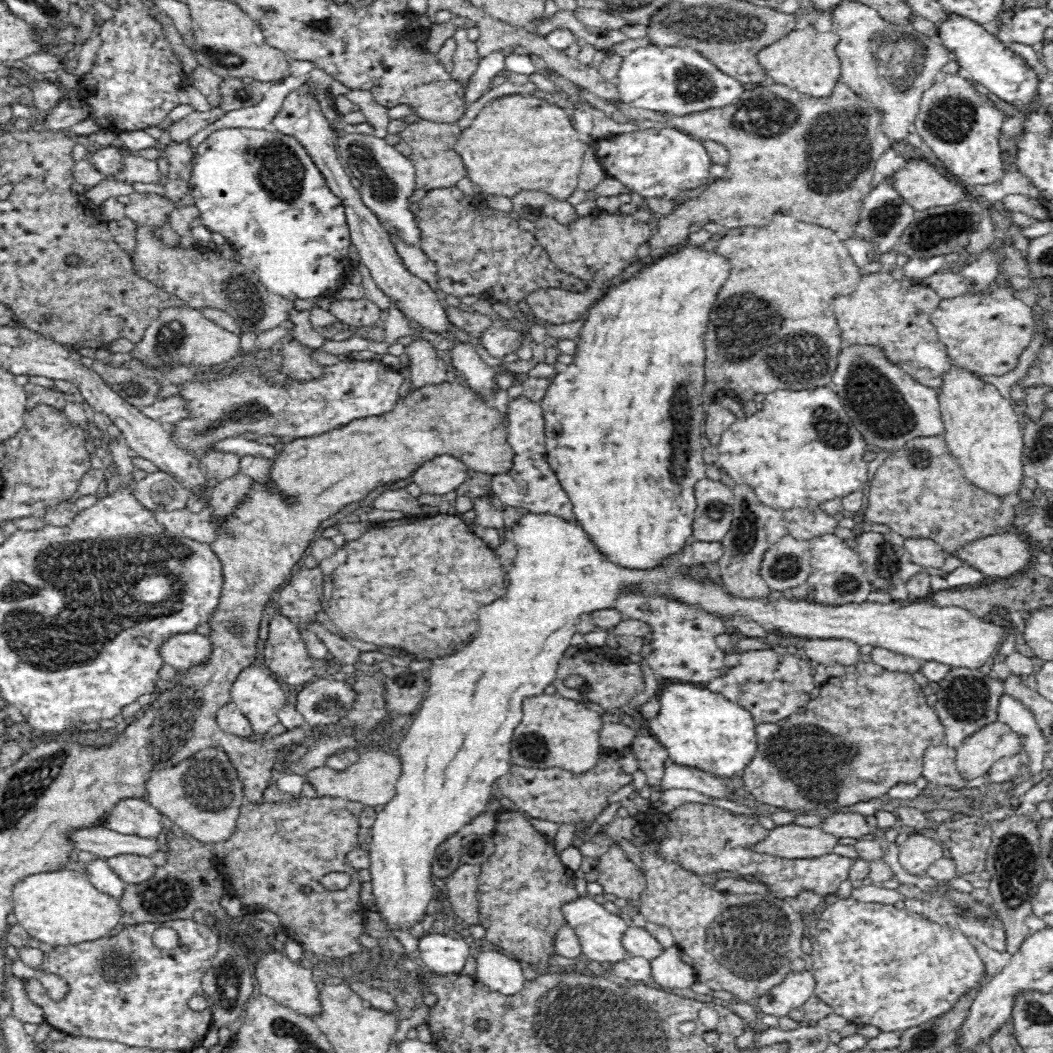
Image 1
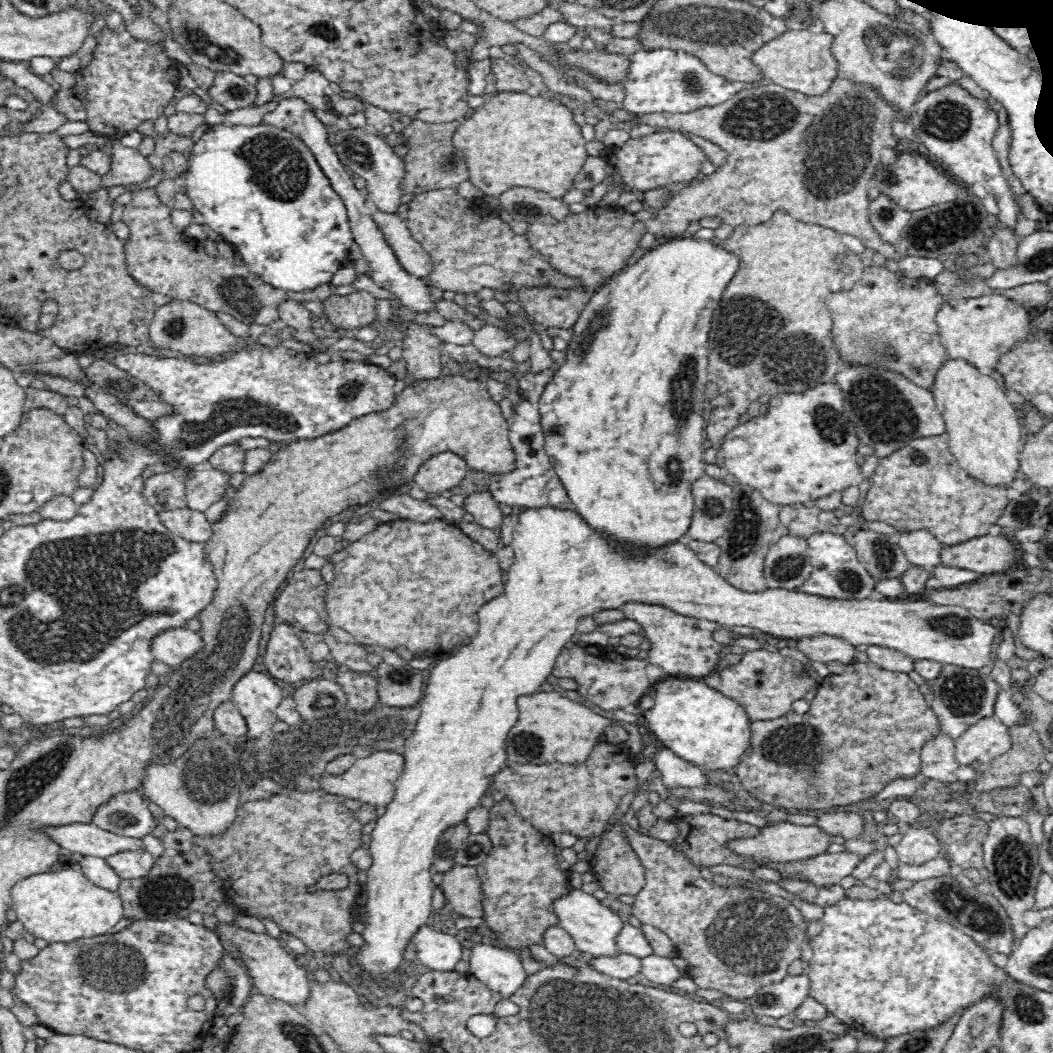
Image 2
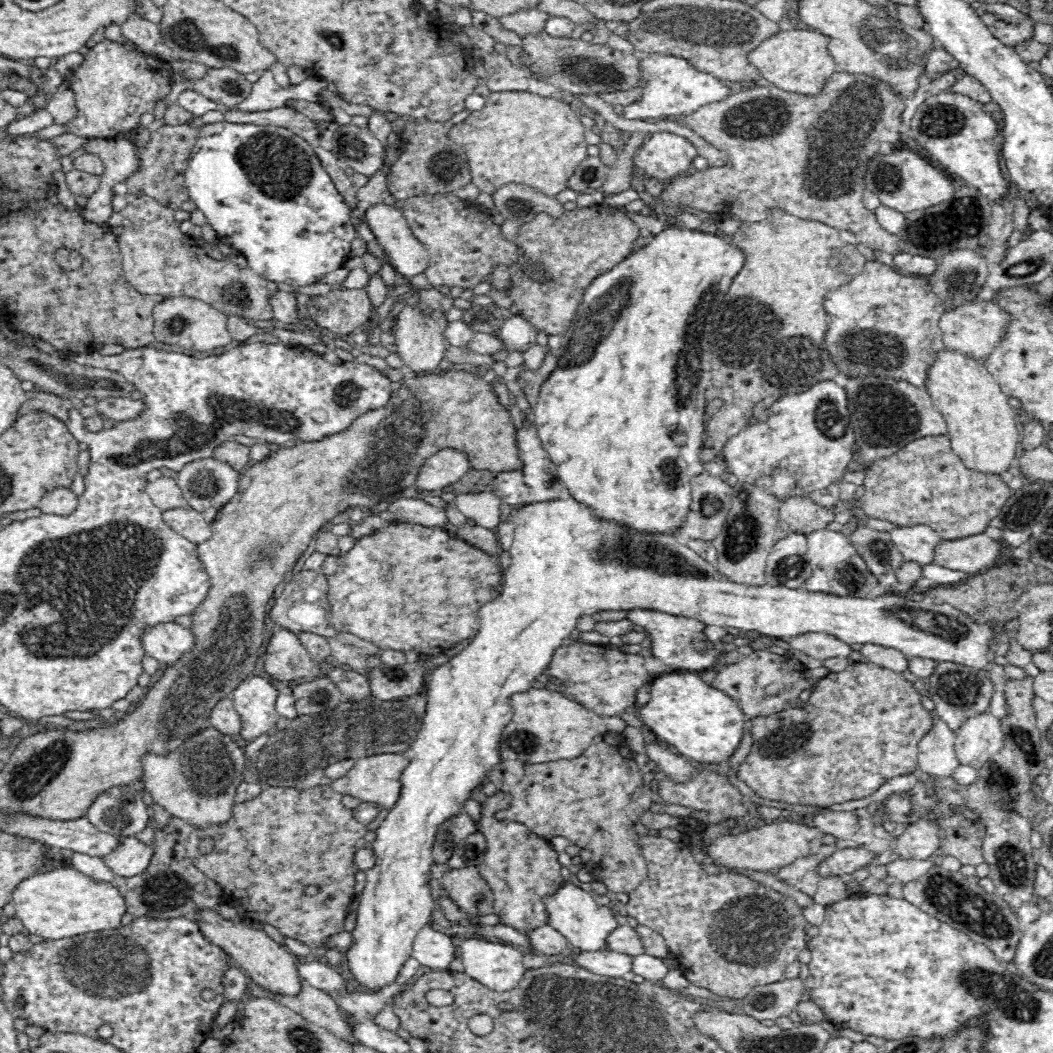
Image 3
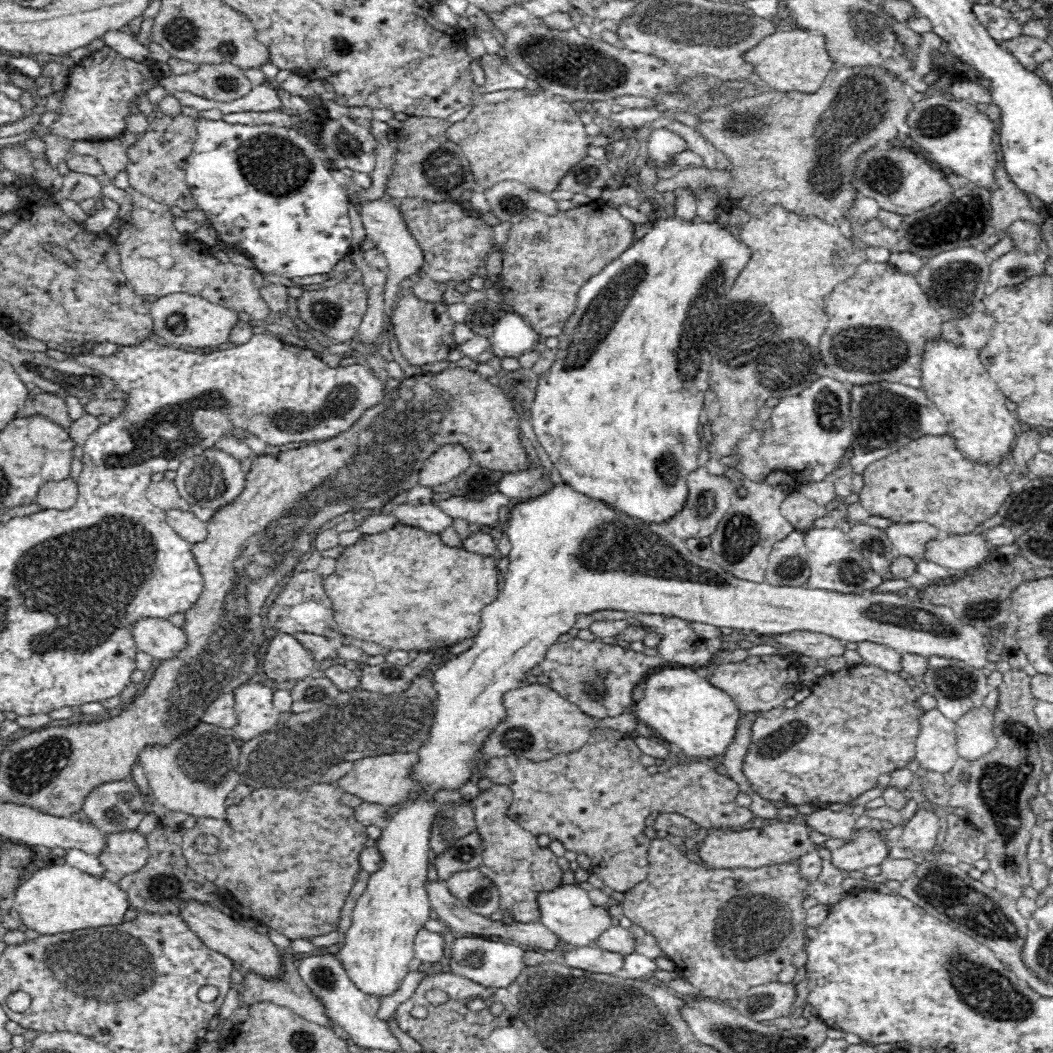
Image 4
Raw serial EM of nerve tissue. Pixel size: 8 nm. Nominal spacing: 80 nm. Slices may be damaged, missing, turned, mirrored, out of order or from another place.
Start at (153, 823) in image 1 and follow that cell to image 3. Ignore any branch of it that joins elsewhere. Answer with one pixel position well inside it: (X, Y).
(122, 811)

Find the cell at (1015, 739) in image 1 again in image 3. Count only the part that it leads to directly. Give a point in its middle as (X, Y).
(980, 738)

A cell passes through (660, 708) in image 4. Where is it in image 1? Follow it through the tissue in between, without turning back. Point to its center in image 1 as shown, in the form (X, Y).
(702, 730)

